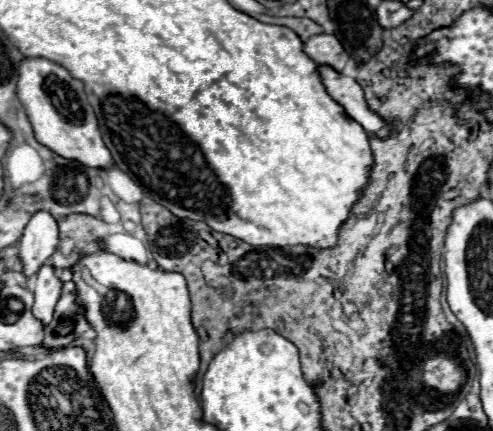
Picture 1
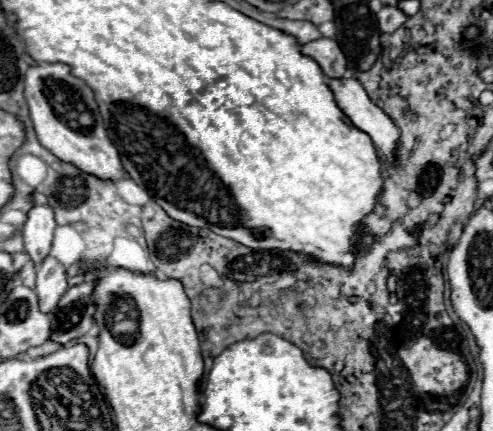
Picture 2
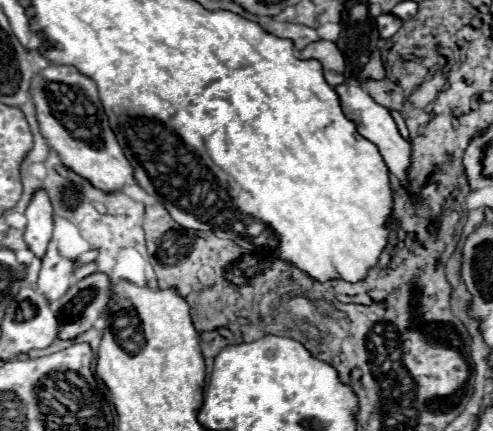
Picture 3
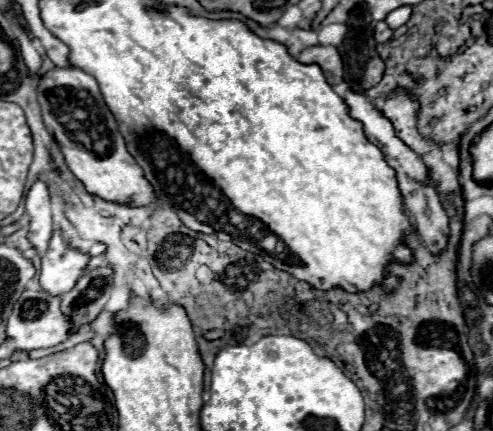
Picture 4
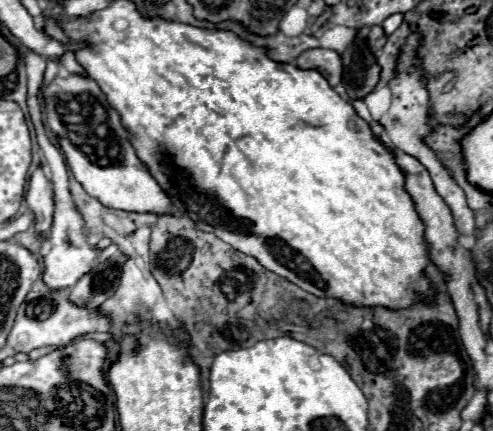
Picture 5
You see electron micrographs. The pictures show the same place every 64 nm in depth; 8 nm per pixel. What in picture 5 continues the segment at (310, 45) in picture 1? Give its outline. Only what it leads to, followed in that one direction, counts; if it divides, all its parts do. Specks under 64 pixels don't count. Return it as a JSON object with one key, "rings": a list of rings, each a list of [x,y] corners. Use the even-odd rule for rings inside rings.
{"rings":[[[326,48],[304,50],[294,60],[294,64],[300,68],[316,68],[330,82],[330,86],[336,86],[342,80],[342,60],[334,50],[326,50]]]}

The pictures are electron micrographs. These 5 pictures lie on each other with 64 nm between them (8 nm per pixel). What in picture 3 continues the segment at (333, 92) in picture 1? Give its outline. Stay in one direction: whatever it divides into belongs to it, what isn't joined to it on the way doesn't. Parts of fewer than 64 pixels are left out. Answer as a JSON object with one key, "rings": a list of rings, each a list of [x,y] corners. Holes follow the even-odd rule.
{"rings":[[[344,82],[344,84],[338,84],[334,90],[338,92],[340,106],[342,106],[346,118],[356,124],[358,132],[364,138],[368,138],[370,142],[374,142],[378,146],[378,150],[380,150],[380,154],[382,154],[382,158],[384,158],[390,174],[392,176],[404,176],[404,168],[408,168],[408,142],[400,136],[392,114],[386,108],[380,108],[380,104],[376,104],[364,92],[364,88],[358,82]]]}

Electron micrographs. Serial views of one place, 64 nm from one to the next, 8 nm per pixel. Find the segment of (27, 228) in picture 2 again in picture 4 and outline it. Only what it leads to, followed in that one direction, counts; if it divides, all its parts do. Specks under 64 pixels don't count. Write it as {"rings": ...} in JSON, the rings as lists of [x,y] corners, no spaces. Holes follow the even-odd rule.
{"rings":[[[42,180],[30,188],[26,196],[26,214],[30,218],[28,240],[36,252],[44,252],[52,238],[52,206],[50,206],[50,192]]]}

